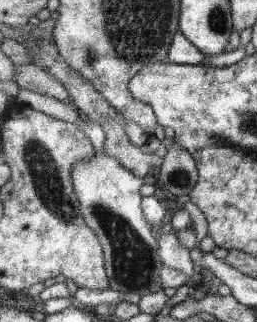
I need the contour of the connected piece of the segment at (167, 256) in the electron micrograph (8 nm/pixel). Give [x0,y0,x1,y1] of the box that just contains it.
[158,229,194,278]

